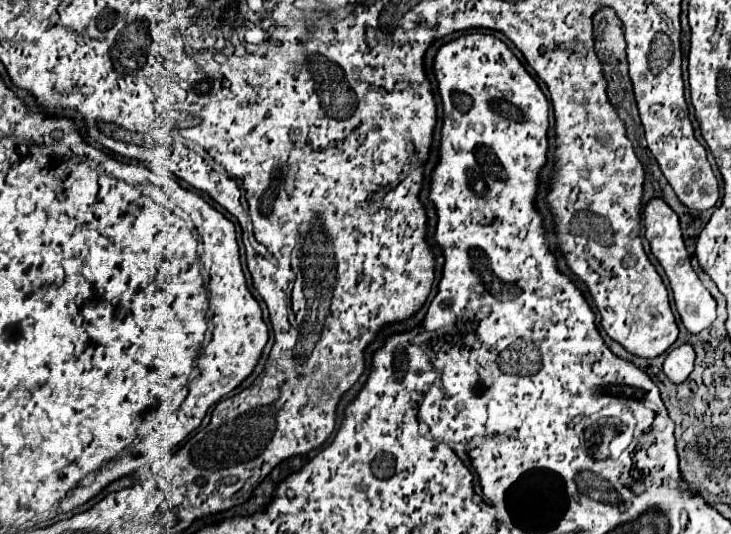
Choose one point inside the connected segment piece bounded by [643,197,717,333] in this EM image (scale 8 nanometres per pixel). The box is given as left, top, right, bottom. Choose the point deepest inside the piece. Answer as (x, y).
(696, 307)

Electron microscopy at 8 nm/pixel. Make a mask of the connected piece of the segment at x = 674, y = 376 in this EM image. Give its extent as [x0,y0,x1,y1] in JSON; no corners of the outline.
[663,343,695,383]

